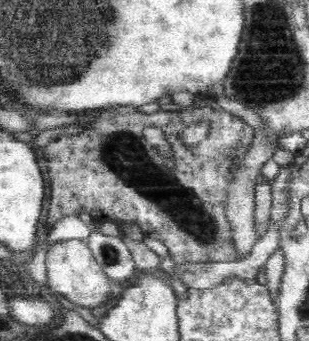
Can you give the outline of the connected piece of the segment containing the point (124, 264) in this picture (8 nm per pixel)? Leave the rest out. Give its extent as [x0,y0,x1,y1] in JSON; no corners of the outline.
[86,231,137,281]

